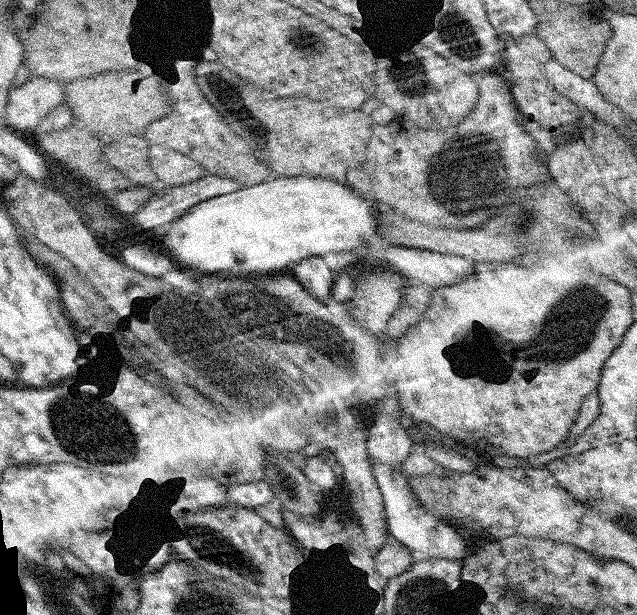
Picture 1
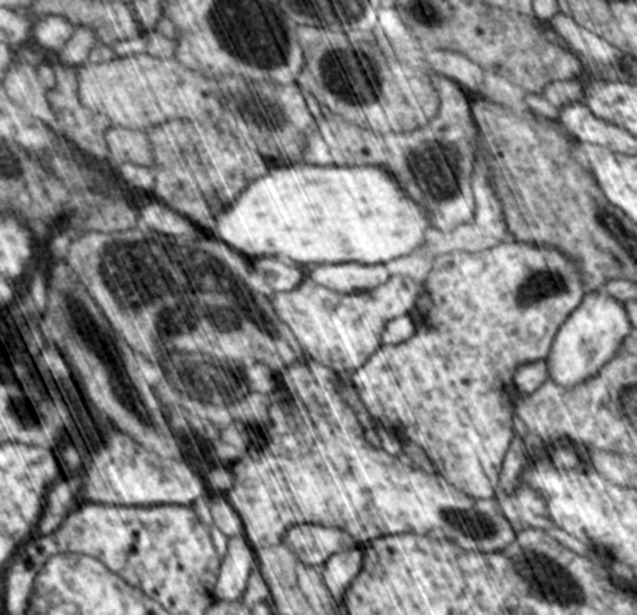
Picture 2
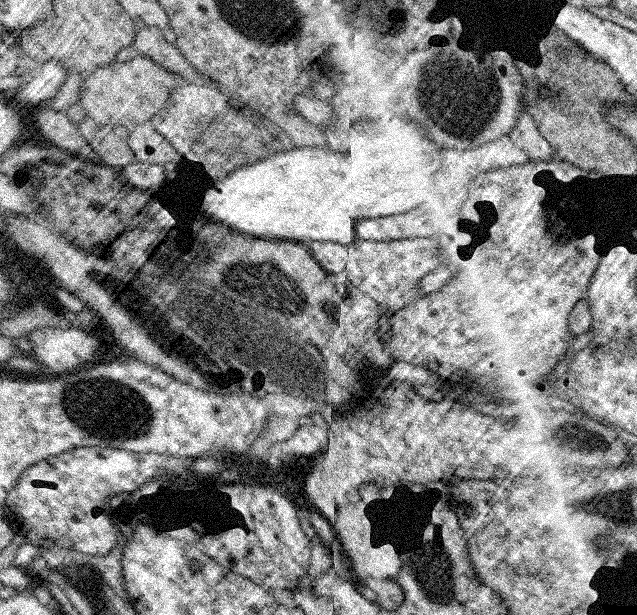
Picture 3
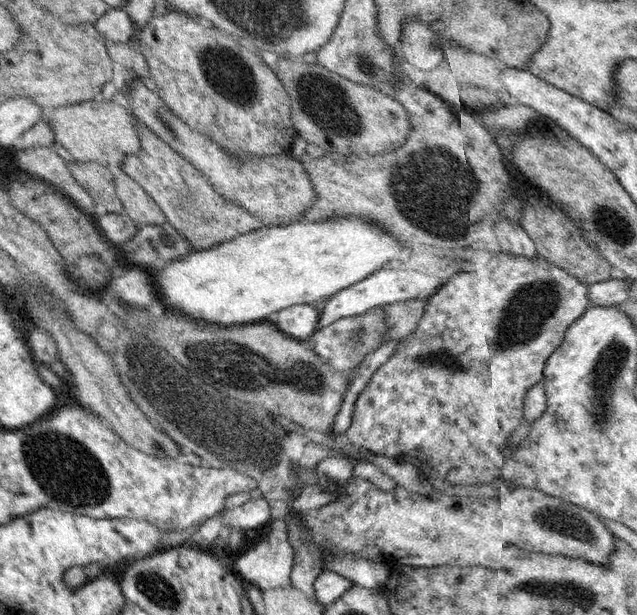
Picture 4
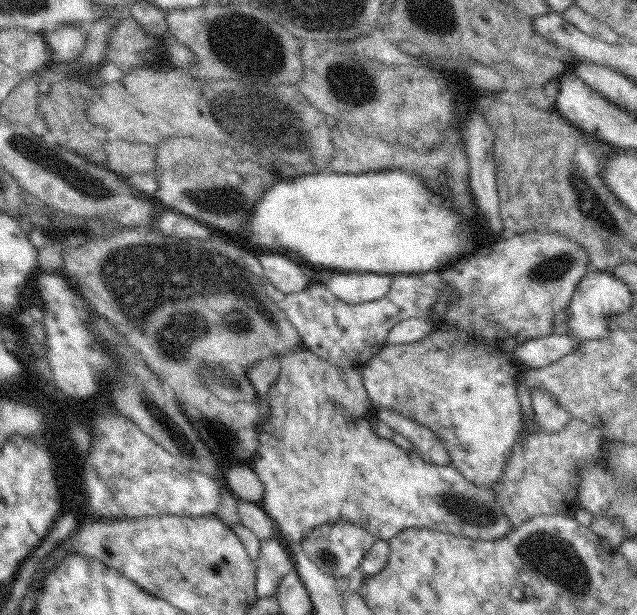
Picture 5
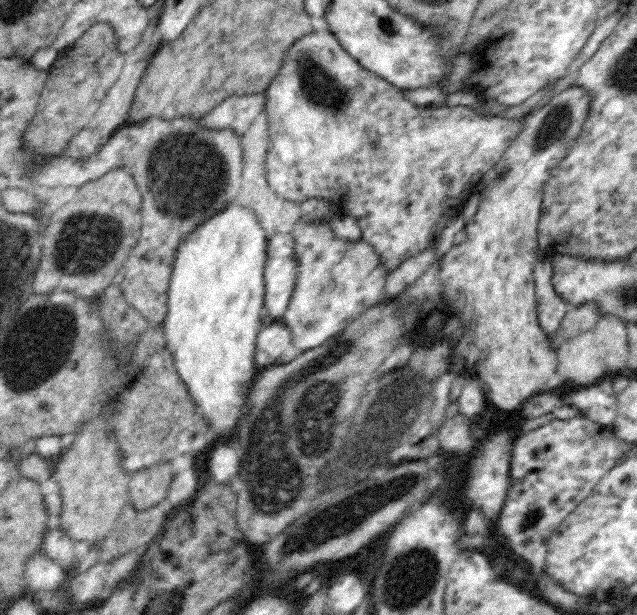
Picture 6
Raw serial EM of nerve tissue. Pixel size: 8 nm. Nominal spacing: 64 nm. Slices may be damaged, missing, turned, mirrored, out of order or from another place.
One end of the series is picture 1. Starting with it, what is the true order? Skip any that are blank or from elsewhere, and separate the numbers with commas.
1, 4, 3, 6, 2, 5

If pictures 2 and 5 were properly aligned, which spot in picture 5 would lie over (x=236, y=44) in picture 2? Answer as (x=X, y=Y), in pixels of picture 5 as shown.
(x=234, y=61)

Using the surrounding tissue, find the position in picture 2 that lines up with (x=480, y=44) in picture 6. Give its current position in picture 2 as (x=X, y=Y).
(x=578, y=445)

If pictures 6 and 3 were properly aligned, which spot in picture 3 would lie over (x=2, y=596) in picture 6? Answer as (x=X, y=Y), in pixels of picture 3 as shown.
(x=29, y=35)

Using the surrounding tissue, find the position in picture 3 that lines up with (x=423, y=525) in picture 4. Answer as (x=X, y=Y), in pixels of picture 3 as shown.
(x=481, y=442)

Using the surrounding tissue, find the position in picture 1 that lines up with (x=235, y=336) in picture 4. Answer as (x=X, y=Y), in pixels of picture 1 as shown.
(x=259, y=280)

